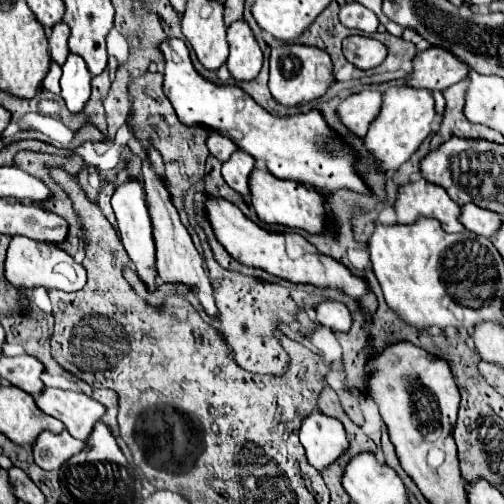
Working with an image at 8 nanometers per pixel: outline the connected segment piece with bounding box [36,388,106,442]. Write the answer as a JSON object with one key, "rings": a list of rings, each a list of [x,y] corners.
{"rings":[[[46,388],[36,398],[36,404],[42,412],[58,418],[74,438],[84,442],[88,440],[88,434],[92,434],[92,426],[96,426],[96,422],[106,414],[106,406],[98,400],[82,392],[60,388]]]}

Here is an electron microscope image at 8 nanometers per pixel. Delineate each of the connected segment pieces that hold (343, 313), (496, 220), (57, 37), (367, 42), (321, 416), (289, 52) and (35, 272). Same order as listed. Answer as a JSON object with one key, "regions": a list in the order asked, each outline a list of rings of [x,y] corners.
{"regions":[[[[324,300],[314,308],[314,312],[316,312],[314,324],[316,326],[328,326],[334,332],[348,332],[350,324],[352,324],[348,308],[340,302]]],[[[476,204],[462,206],[460,222],[470,232],[476,232],[476,234],[480,234],[484,238],[492,238],[492,236],[496,236],[496,230],[500,230],[500,214],[496,214],[492,210],[484,210],[484,208],[476,206]]],[[[58,22],[52,28],[48,42],[50,42],[52,60],[56,60],[58,64],[64,64],[64,60],[68,56],[68,26],[66,26],[66,22]]],[[[362,34],[348,36],[342,42],[342,48],[344,48],[346,60],[362,70],[382,64],[384,58],[388,56],[388,48],[380,40],[370,38],[370,36],[362,36]]],[[[318,408],[304,418],[300,426],[300,442],[306,450],[308,462],[316,470],[332,464],[348,448],[344,426]]],[[[282,44],[274,48],[270,54],[270,82],[268,82],[270,94],[276,102],[284,106],[298,106],[316,100],[328,90],[332,82],[334,82],[332,60],[320,48],[312,48],[304,44]]],[[[12,236],[6,262],[4,262],[4,278],[10,286],[16,288],[46,288],[46,290],[62,290],[76,292],[86,284],[86,270],[82,264],[76,264],[70,254],[56,248],[52,242],[36,242],[26,236]]]]}

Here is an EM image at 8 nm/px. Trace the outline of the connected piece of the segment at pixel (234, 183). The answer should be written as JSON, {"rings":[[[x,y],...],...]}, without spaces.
{"rings":[[[238,150],[232,154],[232,158],[228,162],[224,162],[222,176],[230,188],[234,188],[242,196],[248,196],[250,194],[248,176],[252,174],[254,166],[256,166],[256,160],[250,154],[244,154],[242,150]]]}

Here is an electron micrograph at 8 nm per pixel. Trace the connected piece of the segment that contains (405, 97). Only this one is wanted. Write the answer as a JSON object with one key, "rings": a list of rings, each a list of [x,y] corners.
{"rings":[[[390,86],[384,92],[382,108],[376,120],[370,124],[368,134],[364,136],[366,148],[376,156],[378,164],[392,172],[398,170],[400,164],[404,164],[424,142],[426,136],[432,134],[432,124],[436,118],[434,110],[434,98],[430,90],[424,88],[412,88],[412,86]]]}

